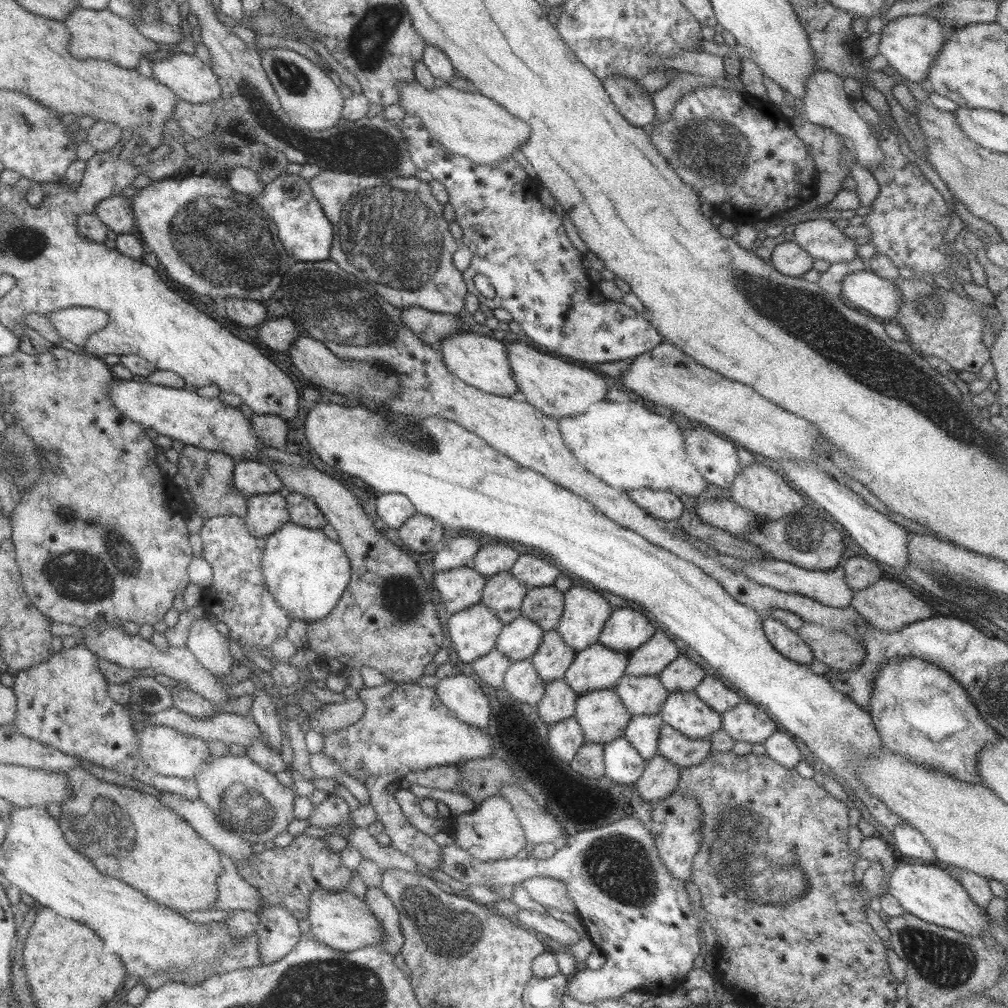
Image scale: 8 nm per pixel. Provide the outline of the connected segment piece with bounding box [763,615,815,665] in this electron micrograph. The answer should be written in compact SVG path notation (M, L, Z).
M764 615L763 629L768 640L779 653L782 653L782 656L800 664L810 665L811 662L814 662L812 649L795 630L788 628L784 622L776 620L770 615Z

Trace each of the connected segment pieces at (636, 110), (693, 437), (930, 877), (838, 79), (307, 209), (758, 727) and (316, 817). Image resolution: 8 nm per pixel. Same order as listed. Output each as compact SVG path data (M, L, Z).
M614 75L602 81L608 96L619 112L634 126L644 128L656 119L652 94L638 84L637 79Z
M699 425L682 428L681 432L697 472L708 483L730 492L732 482L743 468L737 455L738 445Z
M899 859L890 876L888 890L905 913L938 927L962 932L968 937L980 937L991 927L987 912L973 902L962 884L940 864L910 864Z
M816 71L808 80L806 80L806 94L803 98L801 110L808 119L817 125L830 127L834 132L847 136L854 142L856 153L854 158L860 162L864 168L874 170L878 164L882 164L882 149L878 145L872 133L873 128L866 123L853 107L852 98L849 97L843 86L844 78L830 71Z
M282 173L272 182L265 184L263 192L255 202L276 223L279 238L285 246L286 252L295 261L330 259L330 248L334 238L334 225L326 217L322 205L314 197L309 181L300 174Z
M740 701L734 708L721 714L722 726L734 740L763 743L777 731L778 726L765 709L750 701Z
M329 794L329 797L315 805L310 815L310 825L320 828L348 828L353 826L348 804L340 795Z

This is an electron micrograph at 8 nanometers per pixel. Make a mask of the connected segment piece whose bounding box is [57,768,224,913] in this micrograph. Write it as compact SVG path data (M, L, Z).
M72 768L67 774L72 796L60 804L62 811L57 821L72 848L88 856L101 874L118 878L154 903L180 913L213 909L218 896L217 878L224 870L222 854L202 838L186 819L164 807L157 796L107 783L106 780L95 778L84 768Z

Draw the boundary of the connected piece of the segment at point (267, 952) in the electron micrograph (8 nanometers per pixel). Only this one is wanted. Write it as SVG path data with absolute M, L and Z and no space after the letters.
M280 906L263 908L255 934L259 937L262 965L285 958L297 945L302 932L291 913Z

